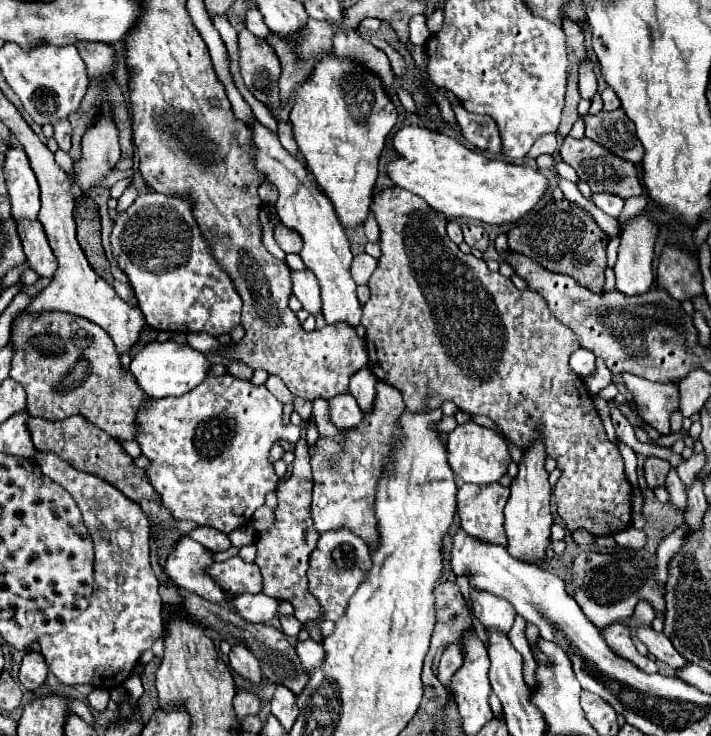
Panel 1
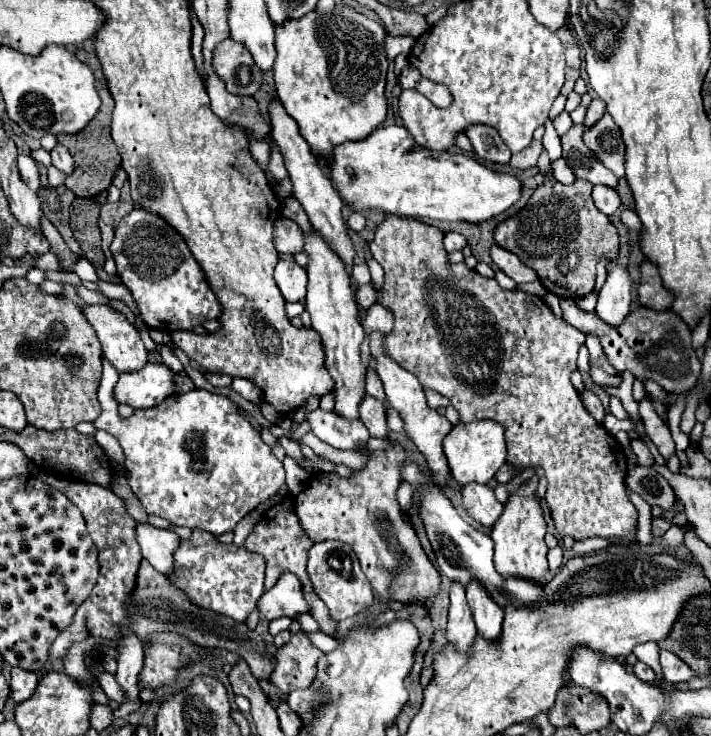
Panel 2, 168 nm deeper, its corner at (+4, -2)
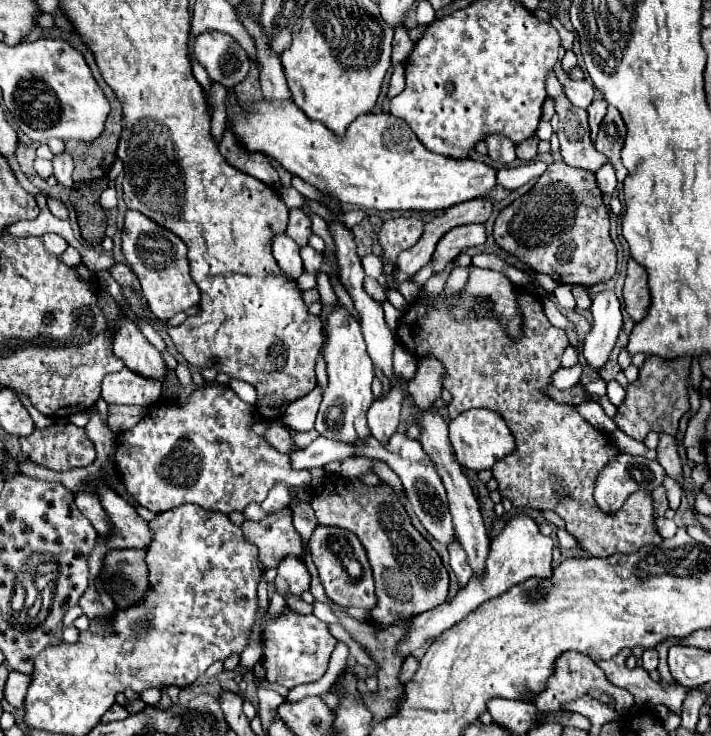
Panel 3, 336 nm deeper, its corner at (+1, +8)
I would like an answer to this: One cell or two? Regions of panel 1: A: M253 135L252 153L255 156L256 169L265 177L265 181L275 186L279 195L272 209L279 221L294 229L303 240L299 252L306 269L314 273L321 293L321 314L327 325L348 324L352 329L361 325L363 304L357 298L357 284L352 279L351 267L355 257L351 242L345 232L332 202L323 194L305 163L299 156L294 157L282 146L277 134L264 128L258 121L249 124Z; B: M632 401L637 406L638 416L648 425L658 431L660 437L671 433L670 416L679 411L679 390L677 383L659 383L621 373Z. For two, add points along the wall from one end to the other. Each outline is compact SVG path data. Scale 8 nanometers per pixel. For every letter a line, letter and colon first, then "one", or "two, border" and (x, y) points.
A: one
B: one

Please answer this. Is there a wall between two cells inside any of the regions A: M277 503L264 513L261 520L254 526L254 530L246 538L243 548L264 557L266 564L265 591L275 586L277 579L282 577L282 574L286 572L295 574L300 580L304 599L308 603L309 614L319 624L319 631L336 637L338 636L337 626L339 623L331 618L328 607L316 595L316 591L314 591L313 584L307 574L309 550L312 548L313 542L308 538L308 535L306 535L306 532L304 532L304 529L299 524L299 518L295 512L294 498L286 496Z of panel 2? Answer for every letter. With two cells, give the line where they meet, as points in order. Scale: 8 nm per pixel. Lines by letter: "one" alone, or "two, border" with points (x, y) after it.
A: one

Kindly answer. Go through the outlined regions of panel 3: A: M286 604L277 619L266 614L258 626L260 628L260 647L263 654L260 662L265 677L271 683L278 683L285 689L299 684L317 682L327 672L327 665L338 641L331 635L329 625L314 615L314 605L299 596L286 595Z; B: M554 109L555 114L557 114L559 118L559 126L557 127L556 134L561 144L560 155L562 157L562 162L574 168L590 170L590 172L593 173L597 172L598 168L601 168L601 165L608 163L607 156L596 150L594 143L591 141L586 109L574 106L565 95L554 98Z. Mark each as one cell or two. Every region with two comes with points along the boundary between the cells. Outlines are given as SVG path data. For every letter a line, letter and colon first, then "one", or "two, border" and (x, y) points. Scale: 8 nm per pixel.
A: two, border (287, 607), (306, 615), (311, 612), (313, 613)
B: one

